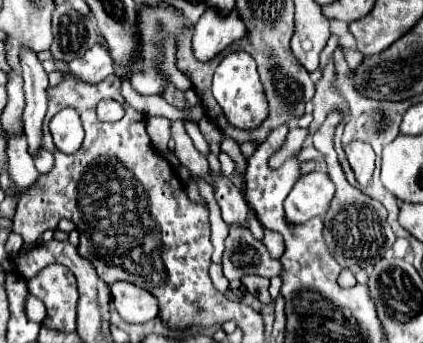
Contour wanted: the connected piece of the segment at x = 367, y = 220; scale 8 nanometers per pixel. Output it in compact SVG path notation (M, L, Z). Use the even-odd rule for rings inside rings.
M331 112L329 118L325 120L325 124L313 134L313 146L323 154L325 162L327 162L327 174L329 178L335 182L337 192L335 198L331 202L331 208L327 210L325 218L323 218L323 238L325 244L329 248L329 252L333 254L333 258L339 262L341 268L373 268L373 264L381 258L385 258L395 242L395 234L391 230L391 226L387 224L387 210L383 208L383 204L379 204L377 200L369 198L367 194L363 194L361 190L353 188L343 174L343 168L337 160L337 154L333 150L333 130L335 124L341 122L341 114L339 112Z

